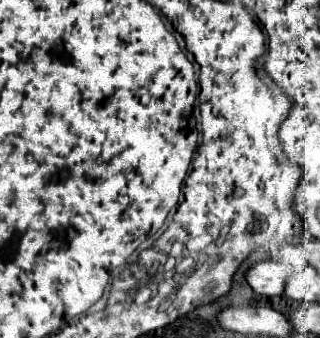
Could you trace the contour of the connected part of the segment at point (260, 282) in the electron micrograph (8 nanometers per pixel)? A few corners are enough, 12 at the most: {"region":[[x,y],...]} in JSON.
{"region":[[260,261],[246,271],[254,293],[282,295],[290,269]]}

